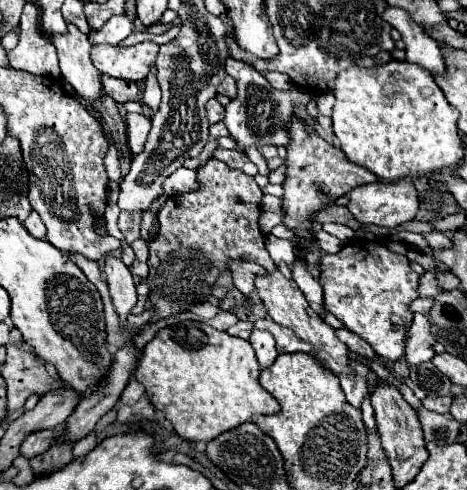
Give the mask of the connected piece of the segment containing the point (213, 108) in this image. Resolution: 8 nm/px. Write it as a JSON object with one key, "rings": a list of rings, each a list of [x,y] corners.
{"rings":[[[209,99],[207,101],[207,119],[209,119],[209,125],[219,123],[223,119],[223,113],[225,113],[225,109],[223,109],[223,105],[217,99]]]}

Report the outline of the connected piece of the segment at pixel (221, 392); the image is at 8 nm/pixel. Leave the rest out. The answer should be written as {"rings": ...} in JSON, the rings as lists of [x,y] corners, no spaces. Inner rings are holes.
{"rings":[[[183,321],[183,323],[175,323],[175,325],[169,325],[169,327],[161,329],[161,331],[143,347],[143,353],[141,353],[139,363],[137,363],[137,369],[135,369],[135,377],[137,377],[137,381],[145,387],[145,395],[147,395],[147,399],[151,401],[151,405],[153,405],[157,411],[163,411],[165,417],[173,423],[173,429],[177,431],[177,435],[183,437],[183,439],[187,439],[187,441],[209,441],[209,439],[215,439],[217,435],[221,435],[221,433],[237,427],[239,423],[251,421],[253,415],[273,415],[273,413],[277,413],[277,411],[279,411],[279,403],[259,385],[259,381],[257,381],[257,379],[259,379],[259,373],[261,373],[261,367],[259,367],[259,363],[257,363],[257,359],[255,359],[255,351],[253,351],[253,347],[251,347],[249,341],[245,341],[245,339],[241,339],[241,337],[233,337],[233,335],[229,335],[229,333],[225,333],[225,331],[217,331],[217,329],[213,329],[213,327],[209,327],[207,323],[201,323],[201,321]]]}

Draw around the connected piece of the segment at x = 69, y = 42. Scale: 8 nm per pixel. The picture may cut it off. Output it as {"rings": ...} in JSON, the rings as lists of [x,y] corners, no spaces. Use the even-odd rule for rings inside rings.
{"rings":[[[67,25],[67,33],[51,35],[51,43],[59,55],[61,75],[75,87],[75,91],[93,105],[101,99],[103,87],[99,79],[99,71],[91,63],[91,43],[87,35],[83,35],[75,25]]]}

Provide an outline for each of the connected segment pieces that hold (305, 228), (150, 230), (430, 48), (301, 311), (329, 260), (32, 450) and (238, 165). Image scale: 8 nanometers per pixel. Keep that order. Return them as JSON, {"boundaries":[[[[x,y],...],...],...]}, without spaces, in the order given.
{"boundaries":[[[[297,117],[291,119],[291,125],[285,127],[289,145],[287,145],[287,157],[285,157],[285,181],[283,181],[283,225],[289,227],[295,237],[293,245],[299,253],[307,251],[311,247],[311,239],[315,239],[315,213],[321,211],[325,205],[333,203],[335,199],[347,195],[351,189],[367,183],[379,181],[371,171],[365,167],[351,163],[345,153],[333,145],[329,145],[325,139],[321,139],[315,131],[307,129],[305,123]]],[[[145,211],[143,217],[141,217],[141,237],[143,237],[145,241],[151,241],[151,239],[155,239],[157,231],[159,231],[157,215],[155,215],[153,211]]],[[[387,7],[383,11],[383,19],[387,19],[387,23],[391,23],[391,27],[401,33],[407,45],[407,63],[417,63],[433,75],[445,71],[439,45],[429,35],[425,35],[425,31],[407,15],[407,11],[399,7]]],[[[279,263],[279,265],[275,267],[275,271],[271,271],[271,273],[267,273],[267,275],[257,275],[257,277],[255,277],[255,289],[257,289],[257,293],[259,293],[259,297],[261,297],[267,313],[271,315],[271,319],[273,319],[275,323],[293,329],[299,339],[311,343],[311,345],[317,349],[319,359],[323,359],[323,361],[327,359],[327,363],[329,363],[329,367],[331,367],[331,371],[333,371],[335,375],[339,375],[339,373],[351,373],[349,359],[347,359],[349,351],[347,351],[345,343],[341,343],[341,341],[337,339],[337,335],[335,335],[335,329],[333,329],[331,325],[327,325],[327,323],[309,307],[305,295],[299,291],[299,287],[297,287],[297,283],[293,281],[291,271],[289,271],[289,267],[287,267],[285,263]]],[[[357,239],[353,243],[347,243],[341,247],[335,255],[323,255],[319,261],[321,269],[321,287],[325,293],[325,307],[329,313],[333,313],[349,331],[365,339],[379,357],[385,357],[389,361],[395,361],[405,355],[405,335],[411,325],[413,313],[409,311],[409,303],[417,299],[417,285],[419,275],[409,267],[409,259],[405,255],[389,251],[385,245],[379,245],[375,241]]],[[[37,431],[27,435],[27,439],[21,443],[21,455],[25,459],[33,459],[35,455],[45,453],[55,441],[55,431]]],[[[217,149],[215,151],[215,155],[213,157],[217,157],[219,161],[223,161],[223,163],[227,163],[227,165],[231,165],[233,169],[243,169],[247,175],[257,175],[258,168],[256,165],[253,165],[247,157],[245,157],[245,153],[241,153],[241,151],[229,151],[229,149]]]]}

